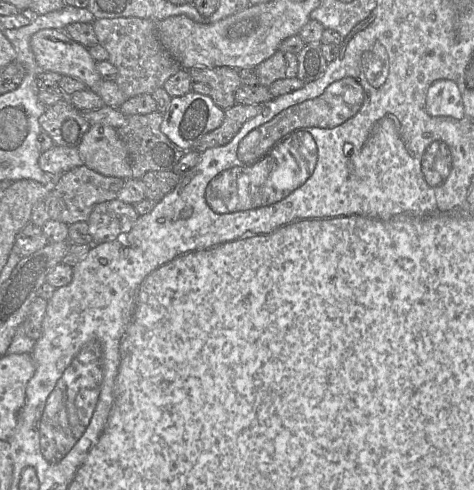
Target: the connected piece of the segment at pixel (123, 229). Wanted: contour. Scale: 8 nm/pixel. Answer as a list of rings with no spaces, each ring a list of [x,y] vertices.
[[[118,198],[97,205],[87,220],[92,245],[124,236],[131,230],[138,217],[133,205]]]

